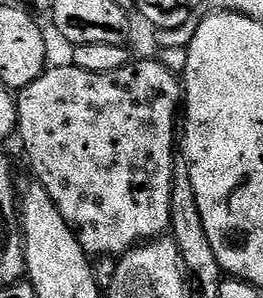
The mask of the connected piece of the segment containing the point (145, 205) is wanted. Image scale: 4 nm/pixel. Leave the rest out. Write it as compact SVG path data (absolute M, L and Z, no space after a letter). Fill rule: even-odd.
M153 59L130 61L123 69L115 69L115 73L87 73L87 69L79 69L72 65L66 67L50 66L31 85L27 85L16 96L17 126L16 134L21 134L21 143L25 146L25 155L29 158L29 167L33 170L32 178L47 189L51 201L63 213L63 221L75 233L79 245L83 245L85 254L90 257L109 255L120 257L135 246L150 239L162 238L170 230L171 221L171 185L173 184L173 122L178 122L179 108L183 103L183 87L177 79L161 63Z

